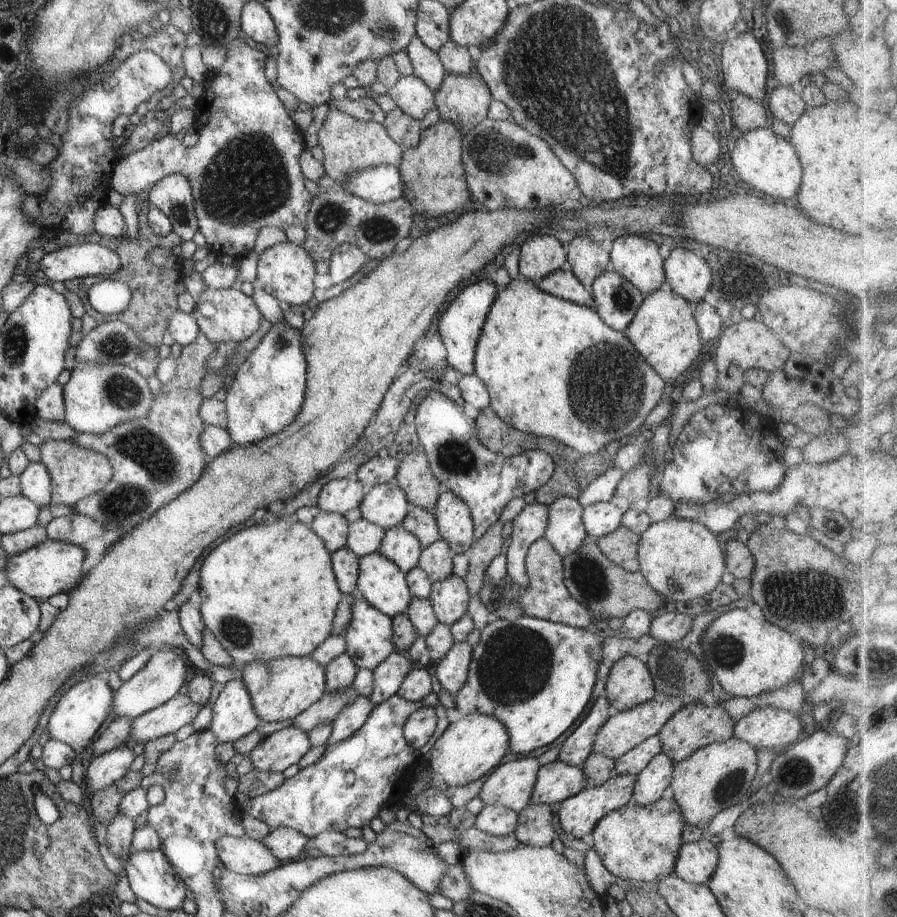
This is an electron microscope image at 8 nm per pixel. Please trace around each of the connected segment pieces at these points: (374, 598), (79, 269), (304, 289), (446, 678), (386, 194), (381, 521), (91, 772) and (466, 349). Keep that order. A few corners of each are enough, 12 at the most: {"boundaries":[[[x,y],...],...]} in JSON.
{"boundaries":[[[380,551],[359,558],[357,590],[390,618],[413,597],[405,572]],[[80,243],[46,253],[54,281],[115,277],[114,247]],[[290,241],[265,249],[256,286],[291,308],[314,296],[315,260]],[[455,642],[436,668],[453,698],[467,682],[473,648]],[[398,167],[347,176],[345,189],[380,204],[403,196]],[[395,480],[368,488],[362,518],[387,531],[412,504]],[[128,743],[94,757],[91,794],[116,783],[137,756]],[[477,280],[440,316],[446,360],[474,370],[476,343],[498,291]]]}

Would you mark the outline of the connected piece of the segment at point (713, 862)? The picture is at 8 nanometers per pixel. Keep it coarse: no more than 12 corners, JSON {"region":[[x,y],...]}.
{"region":[[708,838],[684,843],[673,872],[706,885],[716,870],[717,845]]}

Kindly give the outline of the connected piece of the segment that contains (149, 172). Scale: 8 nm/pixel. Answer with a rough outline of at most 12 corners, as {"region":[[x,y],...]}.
{"region":[[235,38],[193,112],[114,165],[137,195],[188,178],[199,230],[241,260],[302,227],[303,131]]}

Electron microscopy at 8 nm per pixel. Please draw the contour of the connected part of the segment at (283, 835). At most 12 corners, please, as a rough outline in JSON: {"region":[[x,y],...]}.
{"region":[[271,829],[262,842],[280,863],[300,859],[305,834]]}

